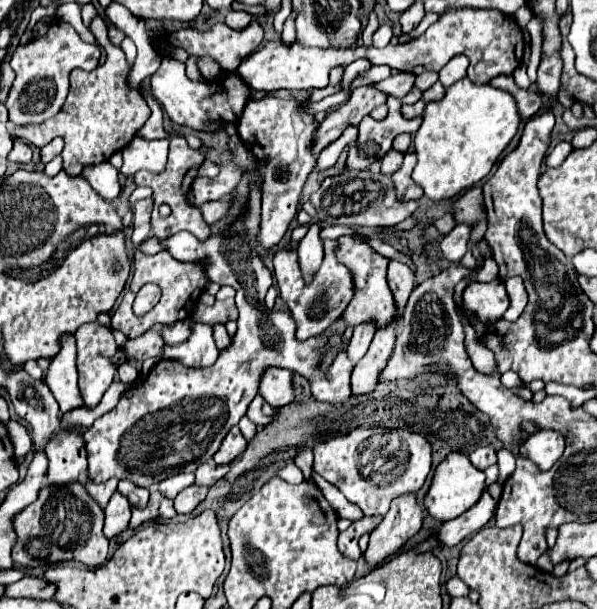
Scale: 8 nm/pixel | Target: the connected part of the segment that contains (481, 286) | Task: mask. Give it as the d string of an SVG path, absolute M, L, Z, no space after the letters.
M494 279L490 283L472 283L464 291L464 307L474 311L476 317L486 325L494 325L504 315L508 305L510 299L502 279Z

